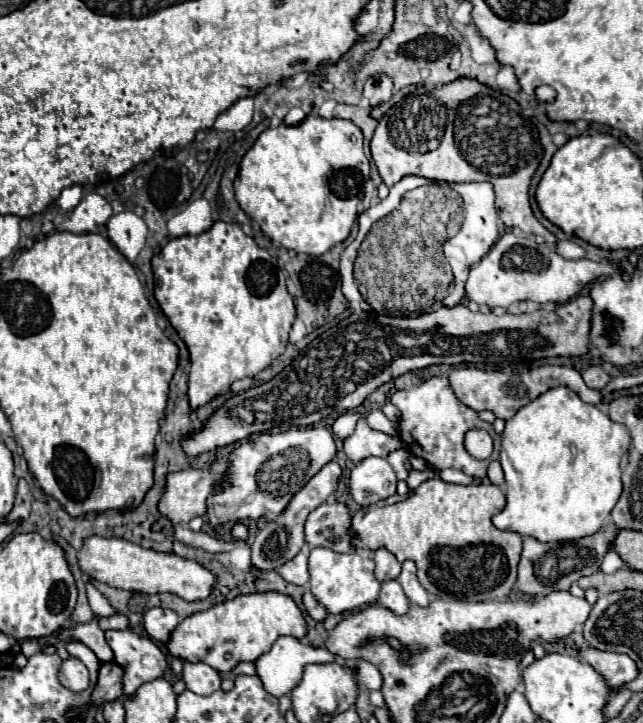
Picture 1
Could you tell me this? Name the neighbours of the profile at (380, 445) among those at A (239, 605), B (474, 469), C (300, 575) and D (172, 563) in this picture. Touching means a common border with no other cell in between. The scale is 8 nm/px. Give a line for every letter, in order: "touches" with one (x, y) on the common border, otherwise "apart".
A: apart
B: touches (399, 440)
C: apart
D: apart

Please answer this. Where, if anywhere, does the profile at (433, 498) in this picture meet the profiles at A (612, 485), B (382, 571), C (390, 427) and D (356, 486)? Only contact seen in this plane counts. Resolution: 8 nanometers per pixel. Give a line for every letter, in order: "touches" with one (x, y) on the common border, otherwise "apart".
A: touches (501, 511)
B: touches (389, 551)
C: apart
D: touches (376, 502)

